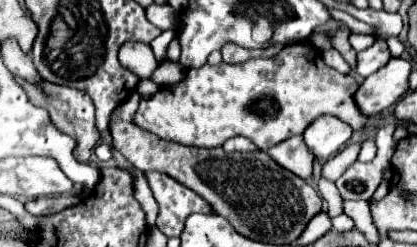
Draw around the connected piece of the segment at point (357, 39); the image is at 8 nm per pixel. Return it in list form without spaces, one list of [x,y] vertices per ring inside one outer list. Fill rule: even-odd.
[[[351,33],[349,36],[349,42],[352,43],[352,47],[356,52],[367,49],[374,41],[375,38],[372,35]]]

